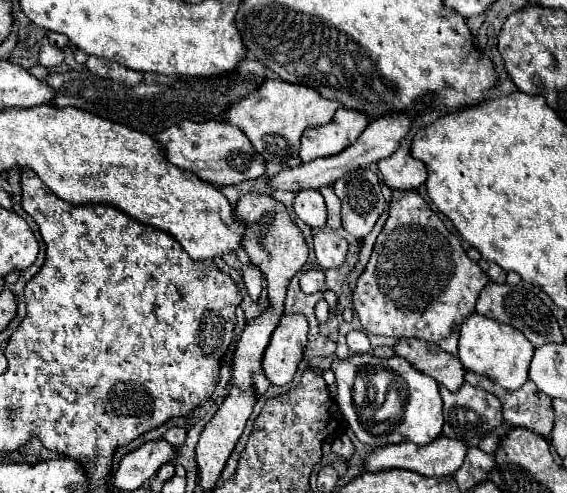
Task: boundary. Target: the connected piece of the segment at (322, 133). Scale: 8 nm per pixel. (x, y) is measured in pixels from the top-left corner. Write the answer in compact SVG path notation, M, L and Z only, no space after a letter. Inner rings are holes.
M341 107L335 111L333 119L327 125L311 127L303 133L299 157L301 161L313 161L319 157L331 157L347 149L357 141L357 137L367 127L367 117L359 111Z

